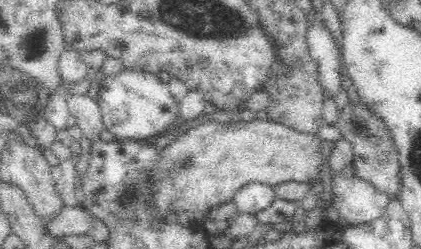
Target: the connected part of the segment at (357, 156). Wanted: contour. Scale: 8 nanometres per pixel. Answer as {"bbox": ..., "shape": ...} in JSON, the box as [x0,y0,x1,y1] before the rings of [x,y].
{"bbox":[335,103,402,199],"shape":[[[348,103],[337,115],[335,128],[341,131],[342,138],[351,143],[353,162],[359,177],[373,185],[381,193],[387,194],[390,199],[398,199],[402,184],[402,173],[399,161],[398,147],[394,144],[391,130],[385,126],[385,120],[377,116],[366,103],[351,105]]]}

